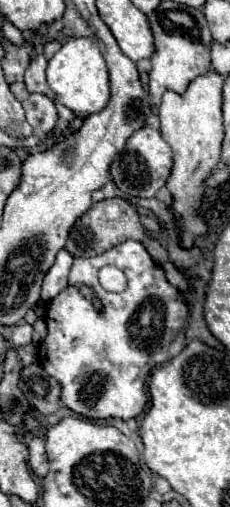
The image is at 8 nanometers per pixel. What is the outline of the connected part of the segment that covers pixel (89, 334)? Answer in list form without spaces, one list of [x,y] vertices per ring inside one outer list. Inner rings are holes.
[[[124,241],[112,249],[108,249],[102,255],[82,259],[76,257],[74,265],[70,269],[68,277],[68,289],[58,293],[46,307],[46,327],[48,335],[40,345],[40,361],[44,371],[52,375],[60,385],[60,401],[64,407],[72,409],[76,415],[86,419],[134,419],[142,415],[148,397],[144,393],[144,381],[152,367],[166,363],[168,347],[172,339],[178,335],[178,331],[184,327],[188,317],[188,307],[184,303],[184,297],[174,285],[170,285],[164,277],[164,271],[152,261],[148,251],[138,241]],[[104,265],[114,265],[124,271],[128,279],[128,287],[122,293],[110,293],[98,283],[98,271]],[[80,285],[92,287],[94,295],[102,301],[102,309],[96,309],[92,301],[88,301],[80,293]]]

